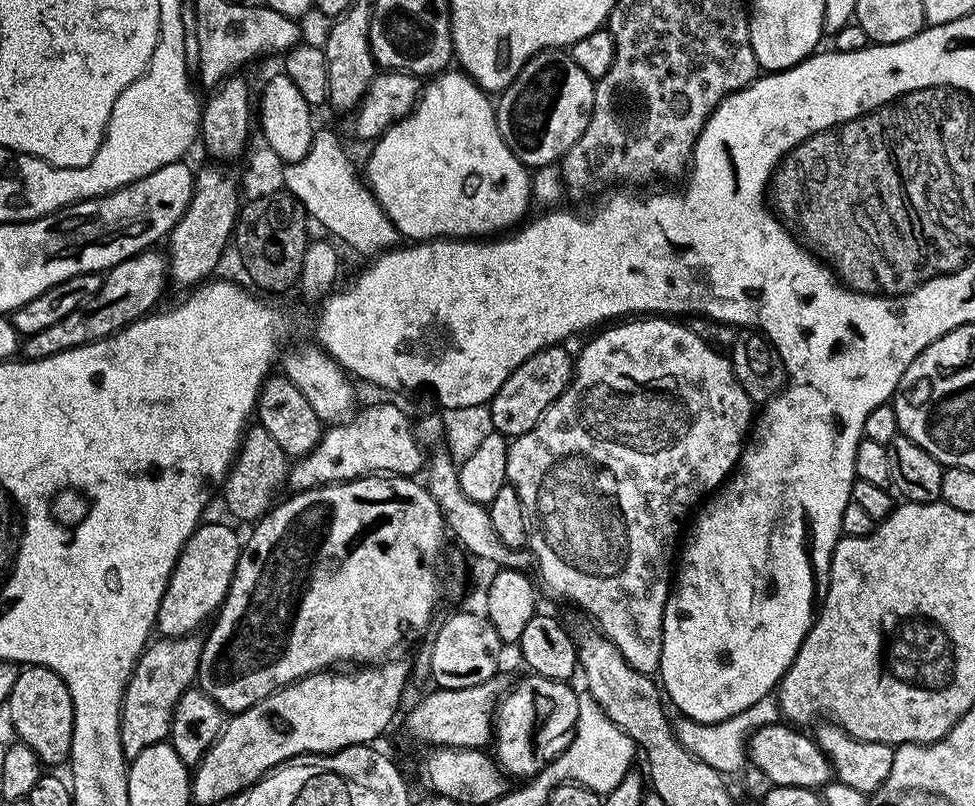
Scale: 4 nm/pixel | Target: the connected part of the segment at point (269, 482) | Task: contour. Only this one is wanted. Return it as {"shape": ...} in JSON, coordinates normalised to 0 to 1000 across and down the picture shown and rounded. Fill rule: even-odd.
{"shape":[[[268,529],[255,530],[246,547],[242,568],[228,602],[230,625],[239,640],[237,644],[267,646],[284,624],[288,614],[287,604],[290,607],[294,602],[296,579],[297,567],[290,561],[289,555],[285,553],[274,533]]]}

